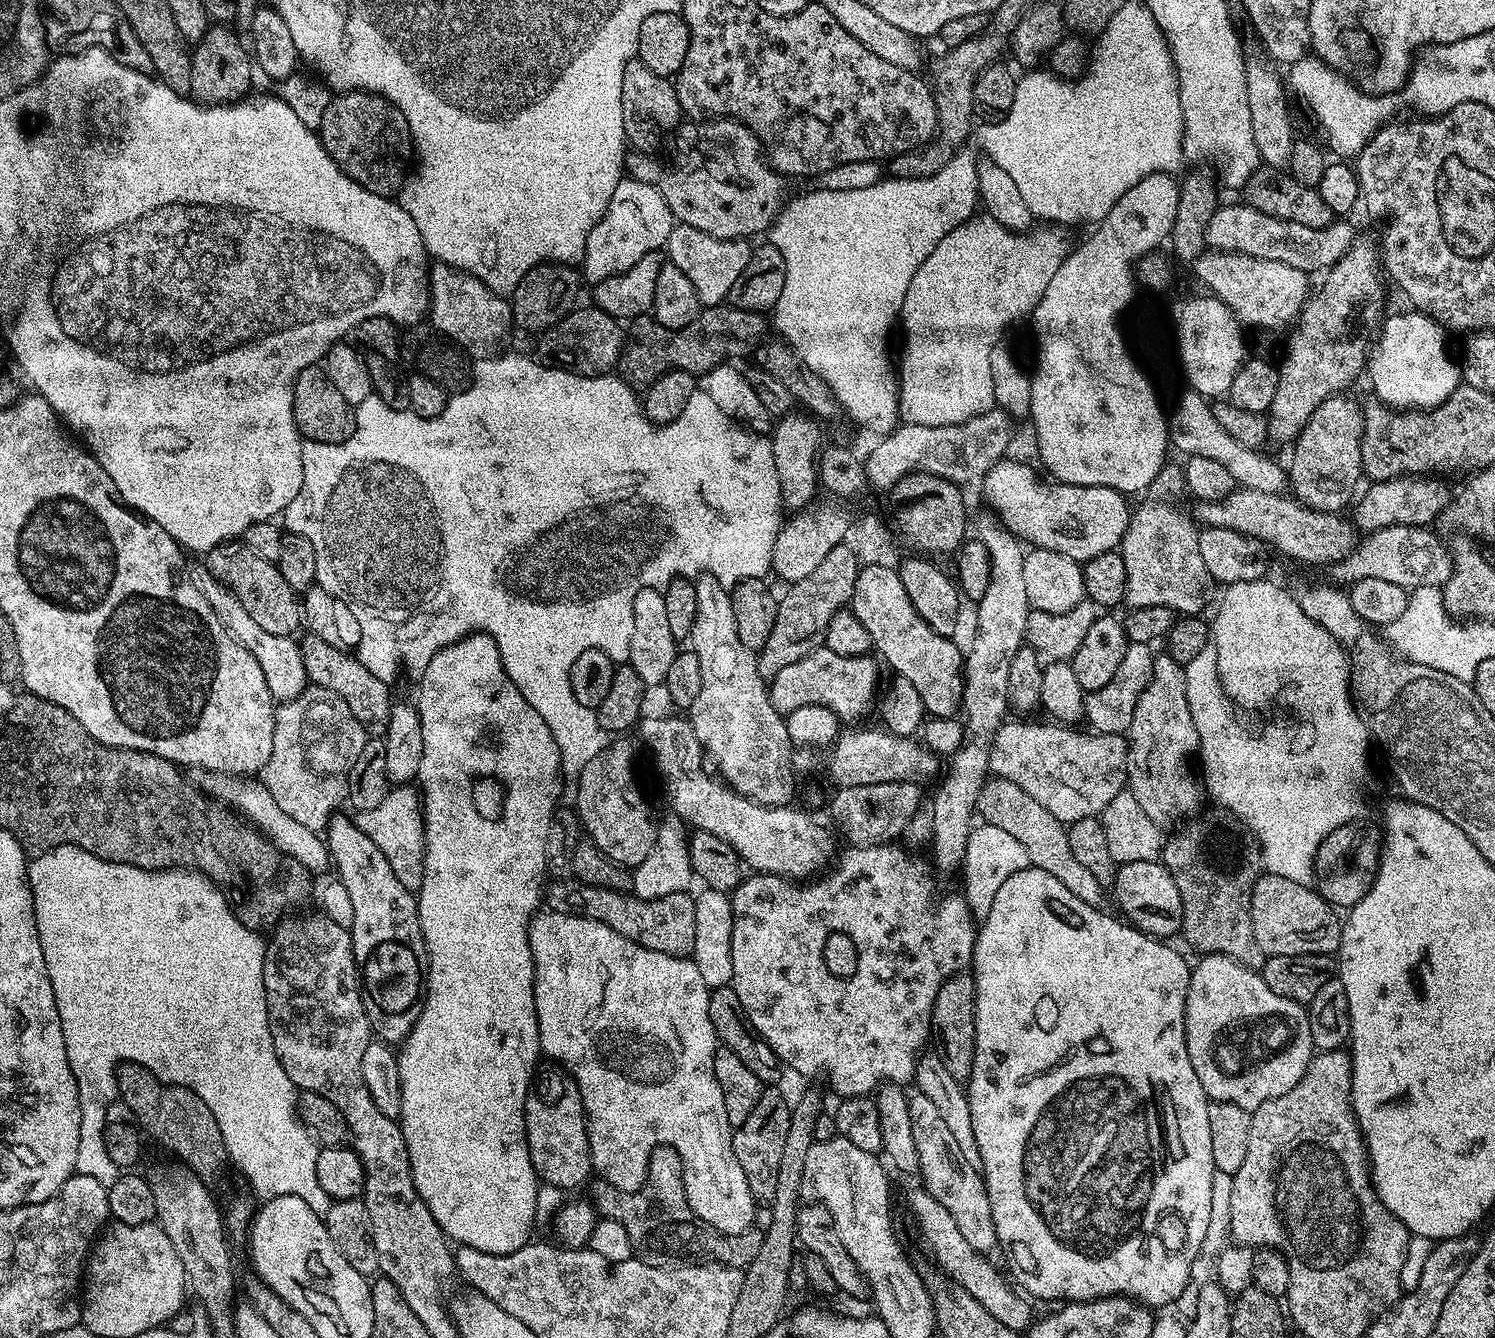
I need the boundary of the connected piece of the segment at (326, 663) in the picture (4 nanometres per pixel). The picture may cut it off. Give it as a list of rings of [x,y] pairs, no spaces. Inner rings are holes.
[[[307,633],[305,637],[304,640],[301,639],[300,645],[303,654],[303,665],[306,666],[309,681],[319,689],[330,689],[342,697],[346,704],[350,706],[350,710],[353,711],[354,716],[358,718],[366,728],[375,730],[375,728],[381,729],[385,727],[394,705],[394,698],[392,698],[390,694],[389,688],[391,687],[389,683],[371,674],[365,664],[360,661],[359,657],[350,653],[347,649],[330,646],[325,639],[316,633]]]

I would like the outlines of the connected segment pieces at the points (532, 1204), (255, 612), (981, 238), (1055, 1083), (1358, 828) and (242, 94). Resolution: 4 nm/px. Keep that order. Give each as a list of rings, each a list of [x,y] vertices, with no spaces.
[[[472,632],[458,642],[438,650],[438,654],[430,658],[430,666],[419,673],[418,680],[420,701],[415,701],[414,707],[420,714],[422,726],[422,760],[418,788],[422,793],[424,809],[424,873],[422,886],[416,896],[416,905],[424,945],[428,948],[428,993],[418,1022],[414,1022],[410,1034],[398,1048],[396,1061],[398,1074],[402,1078],[402,1110],[398,1123],[406,1138],[414,1186],[422,1202],[426,1202],[430,1214],[434,1214],[434,1222],[438,1222],[449,1241],[466,1248],[482,1250],[486,1254],[510,1254],[529,1243],[531,1236],[528,1235],[536,1224],[538,1177],[530,1162],[528,1143],[524,1137],[524,1103],[528,1085],[532,1083],[540,1060],[538,1014],[534,1006],[534,958],[528,941],[528,924],[541,907],[542,897],[546,892],[544,867],[550,864],[548,839],[553,815],[561,803],[560,751],[554,734],[550,732],[550,726],[546,726],[542,714],[538,714],[538,710],[534,710],[534,706],[530,706],[530,702],[522,698],[522,690],[518,690],[510,674],[506,674],[502,654],[494,638],[490,638],[485,632]]]
[[[225,542],[206,553],[207,571],[220,583],[224,584],[236,595],[238,602],[246,609],[246,614],[267,630],[269,634],[292,636],[296,627],[302,624],[302,604],[298,593],[282,578],[279,568],[273,561],[258,558],[254,550],[250,550],[243,542]]]
[[[987,214],[977,215],[975,218],[966,221],[964,224],[951,230],[950,234],[946,234],[946,238],[942,238],[942,242],[938,242],[938,246],[926,258],[926,262],[922,262],[922,266],[918,266],[918,270],[914,274],[916,277],[915,284],[909,292],[908,298],[908,329],[910,334],[902,340],[904,347],[904,357],[898,360],[898,383],[900,385],[900,420],[905,424],[917,424],[918,426],[950,426],[958,422],[966,422],[970,418],[974,418],[983,412],[989,412],[991,408],[996,407],[996,399],[994,398],[994,378],[990,376],[990,356],[994,354],[993,341],[1000,336],[1001,329],[1005,324],[1010,322],[1016,324],[1020,322],[1024,316],[1031,317],[1032,311],[1038,306],[1038,302],[1042,298],[1042,294],[1046,294],[1046,286],[1050,286],[1050,278],[1054,278],[1054,274],[1058,274],[1058,266],[1062,266],[1062,262],[1068,257],[1070,251],[1070,243],[1064,237],[1065,229],[1060,226],[1040,226],[1035,230],[1029,231],[1027,234],[1021,234],[1007,229],[1006,226],[1000,225],[994,217]]]
[[[1031,866],[1010,874],[1002,882],[998,894],[994,894],[990,914],[979,925],[970,965],[976,982],[974,1066],[966,1081],[966,1093],[994,1230],[1004,1251],[1003,1263],[1008,1264],[1011,1279],[1029,1297],[1071,1302],[1126,1296],[1159,1310],[1163,1304],[1171,1305],[1193,1279],[1192,1263],[1201,1255],[1210,1221],[1211,1183],[1216,1167],[1214,1154],[1210,1154],[1210,1101],[1202,1090],[1202,1082],[1198,1082],[1198,1074],[1194,1074],[1194,1066],[1190,1066],[1186,1050],[1184,1015],[1190,964],[1168,944],[1171,943],[1150,937],[1123,919],[1107,916],[1100,908],[1086,906],[1054,874]]]
[[[1363,819],[1338,826],[1318,846],[1314,869],[1314,887],[1323,900],[1340,910],[1352,908],[1370,890],[1380,865],[1382,832],[1379,827],[1364,824]]]
[[[212,26],[191,49],[190,66],[191,95],[205,106],[214,104],[235,104],[249,95],[252,84],[254,60],[249,49],[231,32],[228,26]]]

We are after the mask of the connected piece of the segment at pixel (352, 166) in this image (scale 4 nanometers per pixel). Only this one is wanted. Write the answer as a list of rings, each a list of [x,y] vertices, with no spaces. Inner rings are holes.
[[[376,91],[341,92],[333,95],[318,135],[326,154],[358,186],[370,190],[370,194],[395,197],[406,183],[404,171],[408,168],[408,159],[414,156],[414,145],[410,126],[394,102]]]

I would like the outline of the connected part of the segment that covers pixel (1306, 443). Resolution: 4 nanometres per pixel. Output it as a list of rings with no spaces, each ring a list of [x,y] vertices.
[[[1348,394],[1326,398],[1310,414],[1306,426],[1291,445],[1292,461],[1286,464],[1291,495],[1316,512],[1343,513],[1343,508],[1347,509],[1357,495],[1356,483],[1362,480],[1360,439],[1363,433],[1364,413],[1359,403],[1356,405]]]

